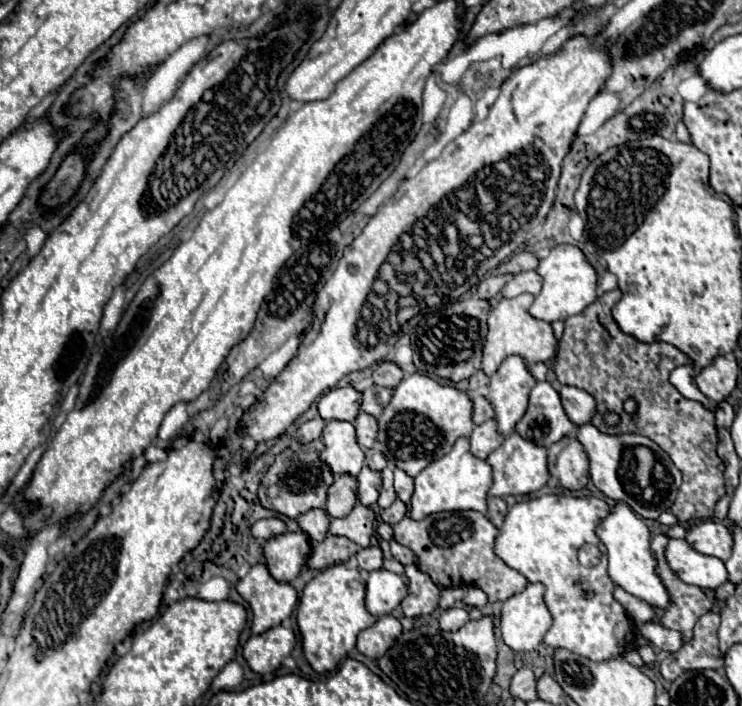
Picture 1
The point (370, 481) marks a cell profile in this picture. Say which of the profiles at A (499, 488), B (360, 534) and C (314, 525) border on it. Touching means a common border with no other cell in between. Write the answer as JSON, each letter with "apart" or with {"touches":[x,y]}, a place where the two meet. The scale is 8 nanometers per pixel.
{"A":"apart","B":{"touches":[365,505]},"C":"apart"}

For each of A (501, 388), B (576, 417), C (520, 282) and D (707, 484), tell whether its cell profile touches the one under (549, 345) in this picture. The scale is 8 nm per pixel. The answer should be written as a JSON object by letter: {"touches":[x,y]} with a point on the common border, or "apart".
{"A":{"touches":[509,356]},"B":"apart","C":{"touches":[517,295]},"D":{"touches":[556,351]}}

